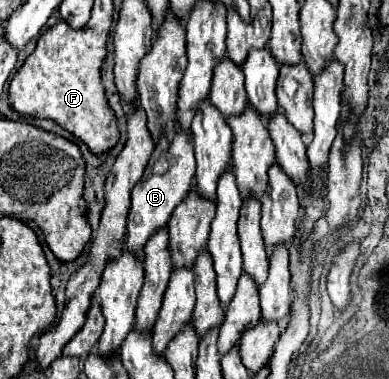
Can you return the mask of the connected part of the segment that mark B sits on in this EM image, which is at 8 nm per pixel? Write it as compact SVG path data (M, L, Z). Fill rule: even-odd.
M179 130L171 142L167 138L161 138L151 154L143 178L135 184L131 192L131 210L127 216L127 252L131 252L137 258L143 258L143 248L147 240L169 224L173 210L187 198L193 178L195 178L193 144L189 138L185 138L185 132Z

